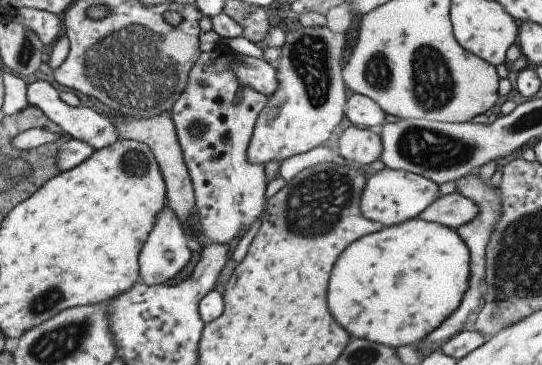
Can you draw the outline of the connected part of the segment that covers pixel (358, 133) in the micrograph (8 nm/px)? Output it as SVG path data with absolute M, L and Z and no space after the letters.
M350 126L346 128L336 141L338 154L346 162L356 164L370 164L379 159L381 154L381 141L379 136L366 128Z

